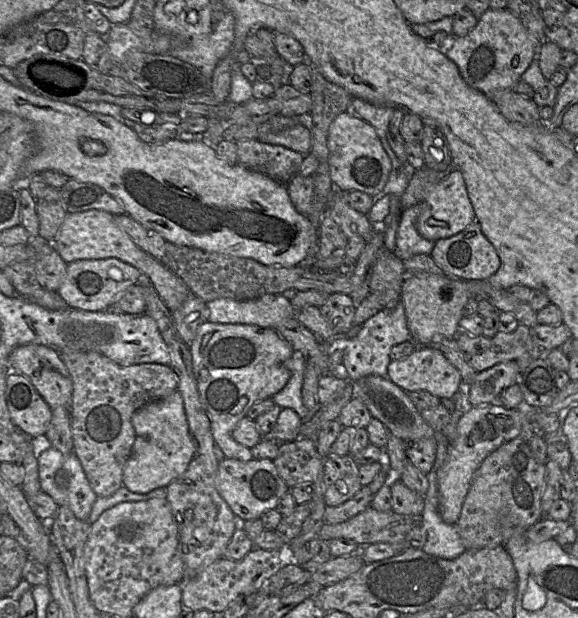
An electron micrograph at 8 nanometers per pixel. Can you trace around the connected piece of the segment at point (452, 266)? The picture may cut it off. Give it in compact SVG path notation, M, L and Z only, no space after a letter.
M477 220L458 234L437 240L430 257L446 275L463 280L487 280L498 271L501 263L494 246L482 233Z

